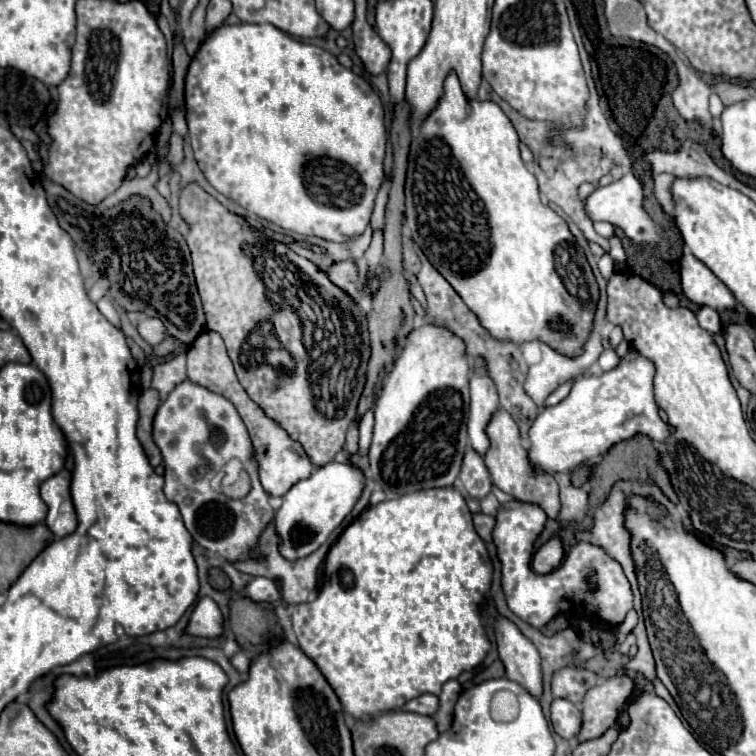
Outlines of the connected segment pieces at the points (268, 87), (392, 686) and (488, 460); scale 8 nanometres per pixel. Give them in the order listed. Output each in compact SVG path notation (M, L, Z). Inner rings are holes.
M224 24L208 34L206 42L200 46L200 50L190 62L186 76L186 120L194 158L198 160L198 166L204 172L206 180L218 192L236 200L248 212L264 220L270 220L284 230L302 236L318 236L328 242L352 242L358 236L362 236L362 232L368 228L376 194L384 182L384 156L386 156L384 106L374 88L362 76L344 68L330 52L314 44L298 42L272 24L236 24L236 26Z
M452 486L370 506L330 548L324 562L328 580L318 598L292 608L292 628L300 648L316 662L354 720L398 710L424 692L438 696L448 680L476 668L490 650L478 606L488 594L492 566L482 538L470 524L470 510Z
M498 410L494 412L494 416L490 418L490 424L486 426L486 434L490 440L490 448L484 456L484 464L492 476L492 482L502 490L512 494L516 500L520 502L532 502L544 508L544 512L548 514L550 520L556 520L560 514L560 496L558 496L558 484L550 474L534 474L532 466L528 462L528 454L524 450L524 446L520 444L520 434L518 434L518 426L512 420L512 416L506 410Z

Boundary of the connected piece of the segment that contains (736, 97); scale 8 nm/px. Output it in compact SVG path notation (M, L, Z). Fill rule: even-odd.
M718 82L718 84L712 86L712 90L720 96L724 106L730 106L730 104L736 104L736 102L742 102L742 100L750 98L748 88L738 86L738 84L730 84L730 82Z

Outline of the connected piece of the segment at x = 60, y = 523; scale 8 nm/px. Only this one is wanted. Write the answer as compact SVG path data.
M62 470L40 486L40 496L48 506L46 524L58 538L72 534L78 524L70 498L70 478L70 472Z

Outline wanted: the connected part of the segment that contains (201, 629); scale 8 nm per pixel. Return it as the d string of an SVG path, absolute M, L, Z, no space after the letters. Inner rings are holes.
M202 598L190 616L186 632L204 638L216 638L222 634L222 630L224 630L224 620L216 602L212 598Z

